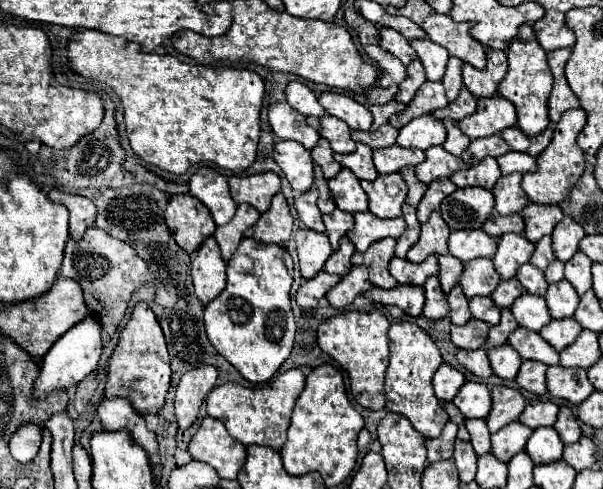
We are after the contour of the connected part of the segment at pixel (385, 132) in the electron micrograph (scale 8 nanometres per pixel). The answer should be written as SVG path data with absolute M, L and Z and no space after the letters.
M390 124L380 126L380 130L376 130L376 132L352 132L354 142L362 142L362 144L370 146L372 150L394 146L396 138L398 138L398 130Z

